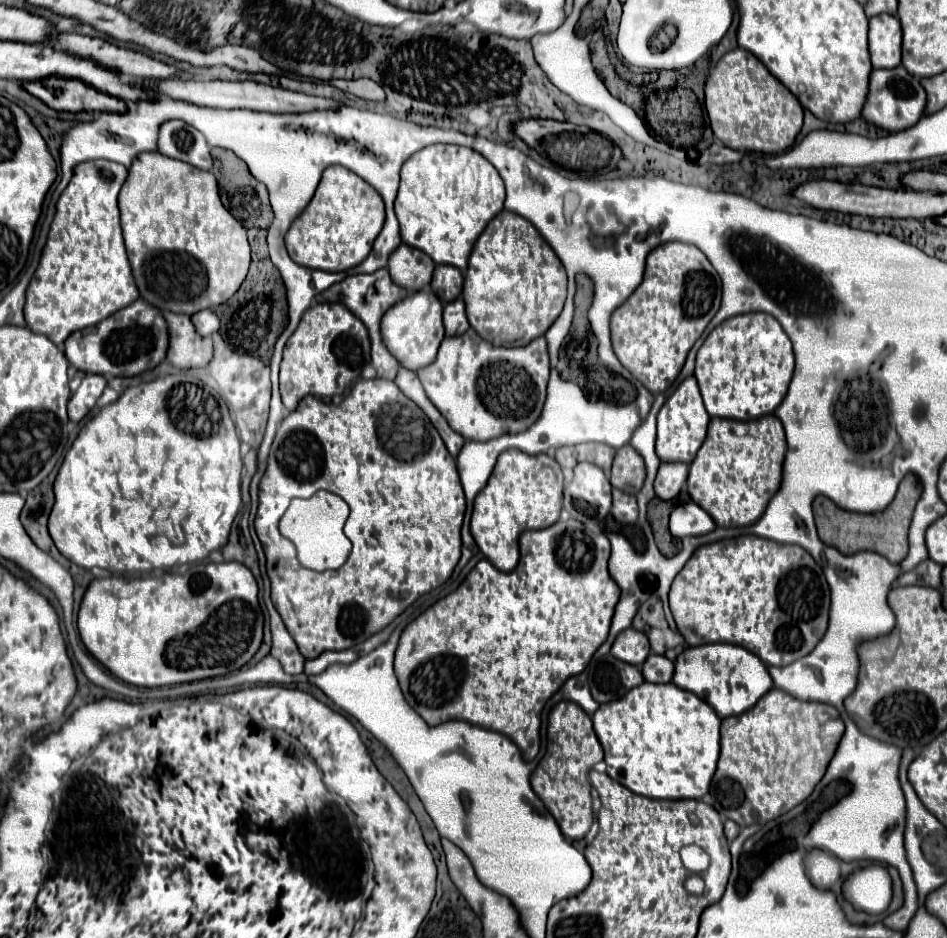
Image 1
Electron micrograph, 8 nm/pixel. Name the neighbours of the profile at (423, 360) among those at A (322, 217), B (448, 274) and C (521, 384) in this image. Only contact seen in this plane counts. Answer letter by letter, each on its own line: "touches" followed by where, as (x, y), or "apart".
A: apart
B: touches (436, 296)
C: touches (435, 358)

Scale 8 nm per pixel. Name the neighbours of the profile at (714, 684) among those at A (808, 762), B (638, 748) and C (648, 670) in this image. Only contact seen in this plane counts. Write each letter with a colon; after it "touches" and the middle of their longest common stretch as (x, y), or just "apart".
A: touches (749, 708)
B: touches (697, 697)
C: touches (673, 671)

